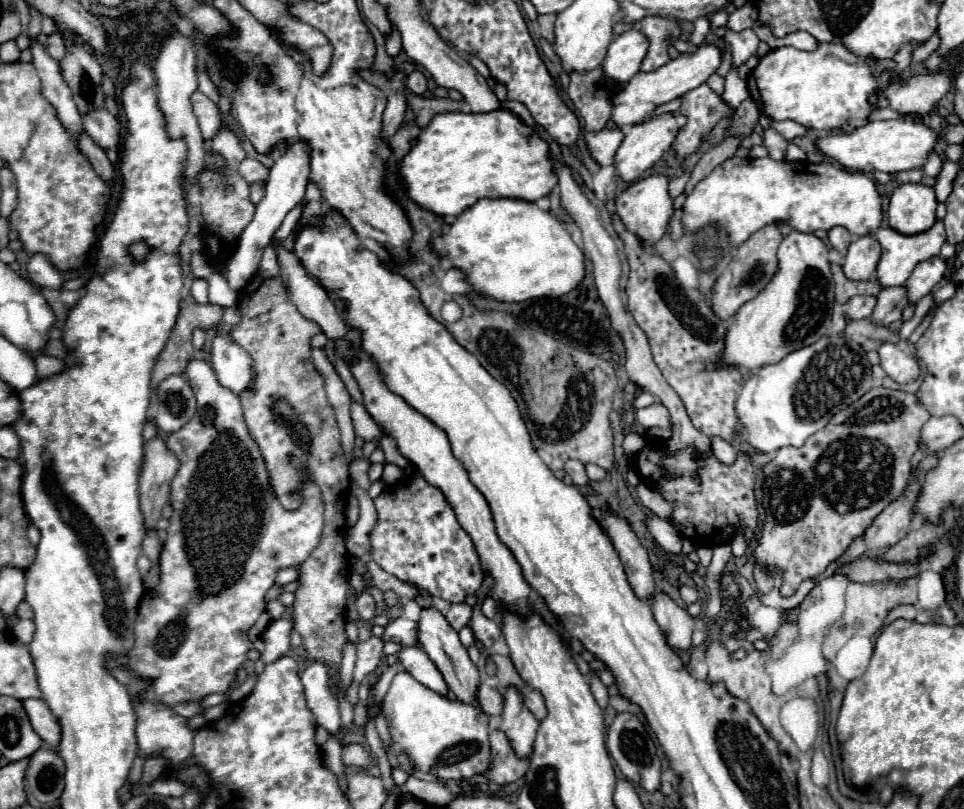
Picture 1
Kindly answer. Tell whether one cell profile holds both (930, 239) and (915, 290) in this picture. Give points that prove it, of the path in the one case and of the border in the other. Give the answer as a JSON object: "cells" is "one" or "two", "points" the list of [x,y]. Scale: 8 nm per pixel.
{"cells":"two","points":[[905,285],[917,264],[929,260],[933,256],[939,256]]}

